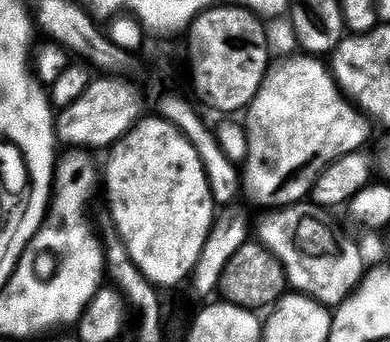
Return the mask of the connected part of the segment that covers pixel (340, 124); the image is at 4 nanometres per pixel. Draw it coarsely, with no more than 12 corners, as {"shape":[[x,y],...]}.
{"shape":[[316,57],[277,62],[246,109],[242,191],[311,196],[369,120]]}

